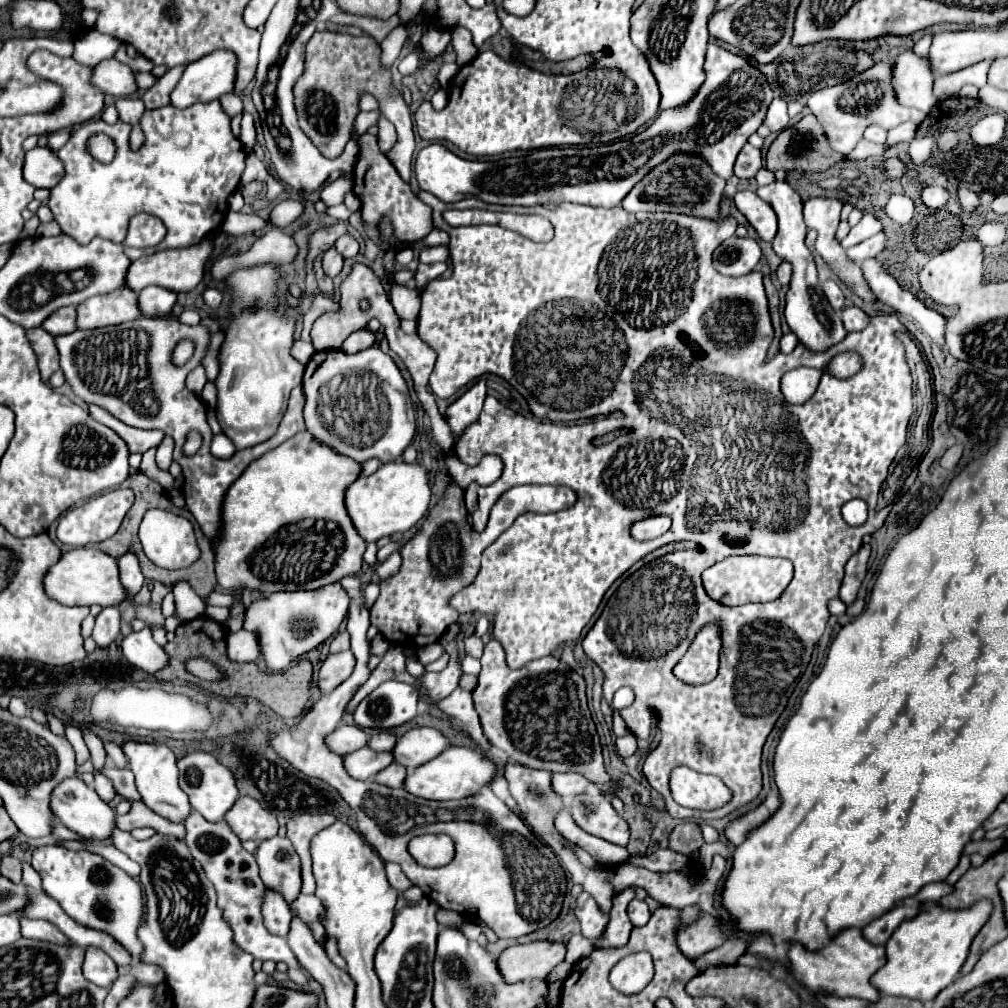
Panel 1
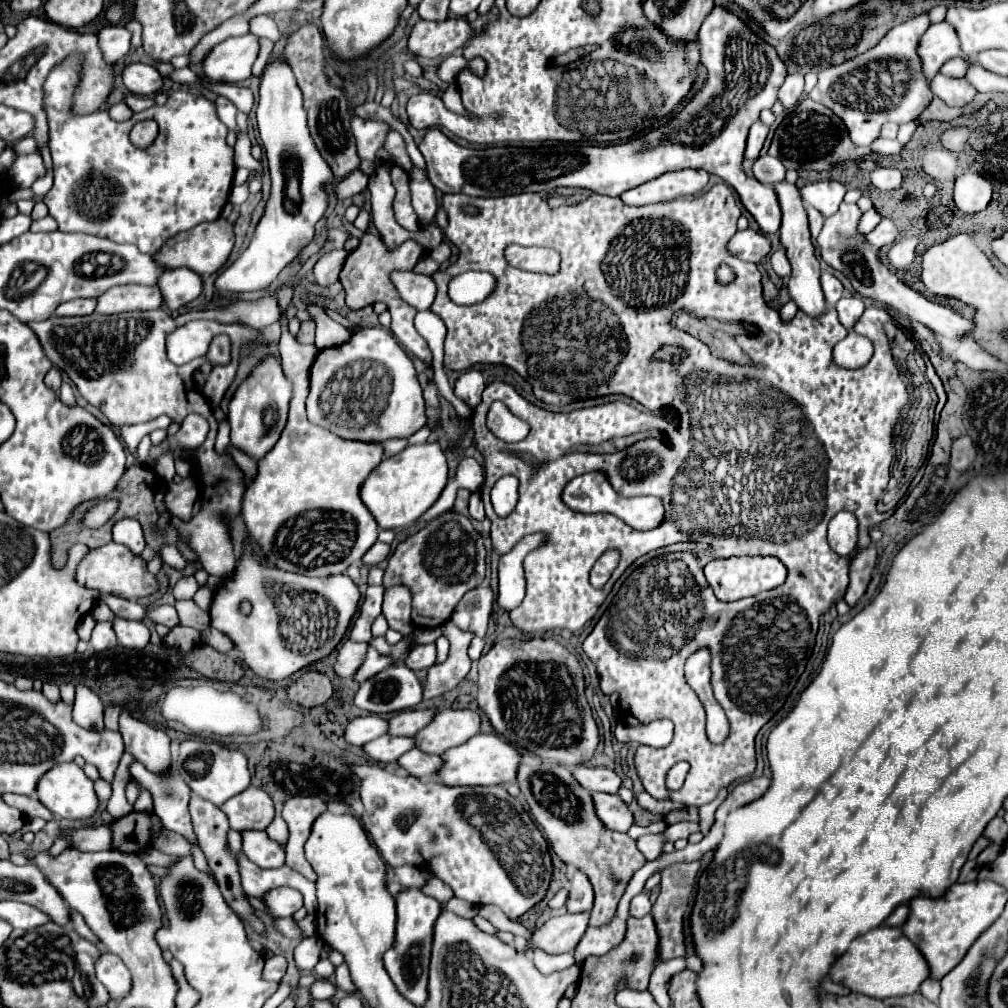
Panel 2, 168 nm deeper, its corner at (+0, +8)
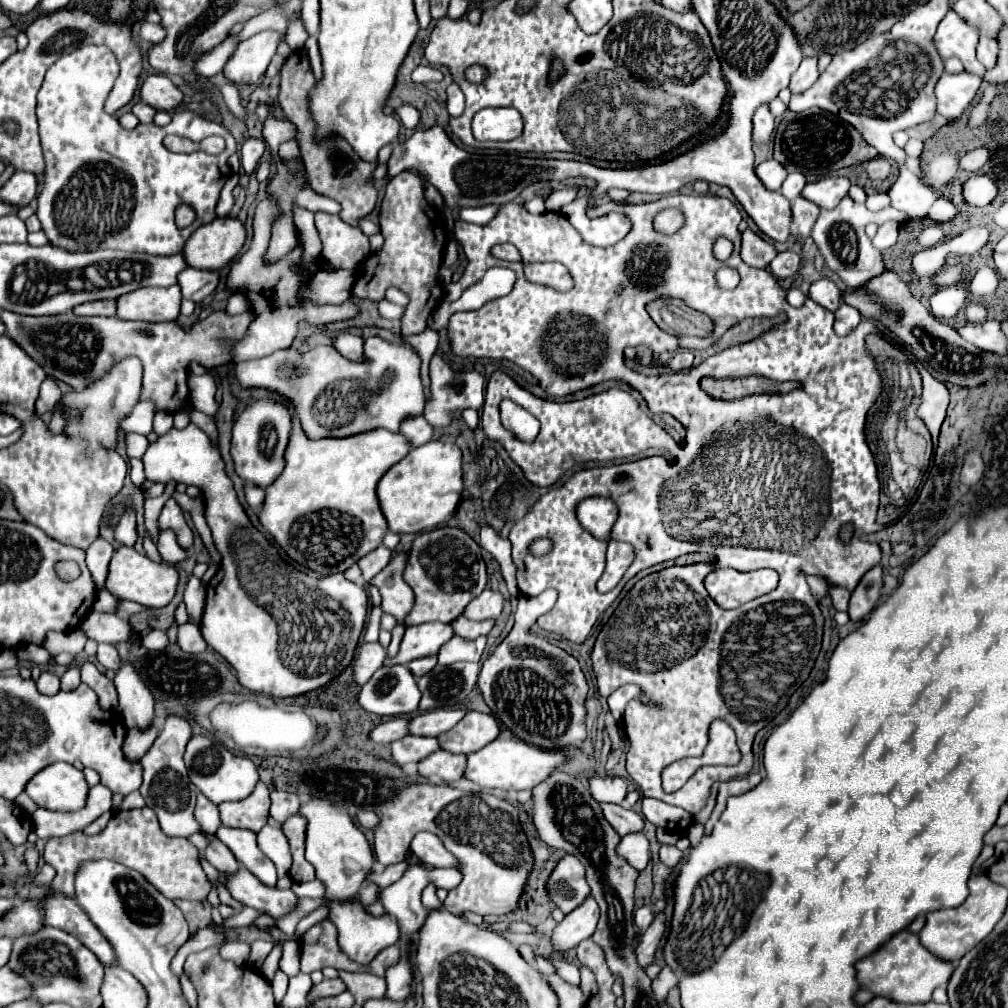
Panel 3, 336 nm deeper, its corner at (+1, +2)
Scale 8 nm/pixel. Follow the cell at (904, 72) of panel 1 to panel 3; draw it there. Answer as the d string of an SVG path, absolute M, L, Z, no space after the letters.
M950 10L944 20L938 26L936 32L936 48L940 56L946 60L950 56L956 56L962 60L964 68L968 72L984 74L984 66L976 60L976 40L980 36L980 30L966 20L962 20L954 10Z

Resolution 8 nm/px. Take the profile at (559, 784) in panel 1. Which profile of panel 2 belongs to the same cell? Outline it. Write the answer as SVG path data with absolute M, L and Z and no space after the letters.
M575 766L573 778L589 792L607 792L617 794L621 786L621 778L609 768L591 768L591 766Z

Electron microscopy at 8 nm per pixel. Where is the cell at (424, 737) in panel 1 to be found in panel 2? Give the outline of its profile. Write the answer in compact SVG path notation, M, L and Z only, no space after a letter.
M441 710L415 734L415 748L425 754L443 754L445 750L467 742L479 732L479 714L471 710Z

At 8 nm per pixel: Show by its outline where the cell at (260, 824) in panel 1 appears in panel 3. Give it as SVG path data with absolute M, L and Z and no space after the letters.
M258 782L254 792L248 798L238 800L238 802L222 802L218 806L222 824L258 832L268 820L268 808L270 808L268 794L270 794L268 788L262 782Z

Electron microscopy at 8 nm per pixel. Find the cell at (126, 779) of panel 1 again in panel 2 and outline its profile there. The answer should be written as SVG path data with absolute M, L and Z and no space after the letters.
M139 786L139 798L133 804L133 810L141 812L141 814L151 814L153 812L153 798L151 798L149 792L145 792L143 786Z

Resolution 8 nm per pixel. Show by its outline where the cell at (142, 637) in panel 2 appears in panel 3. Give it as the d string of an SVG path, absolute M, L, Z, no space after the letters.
M92 610L84 622L78 626L86 634L86 638L98 642L98 644L116 644L116 642L128 642L132 638L132 626L128 620L120 618L114 612L96 612Z

